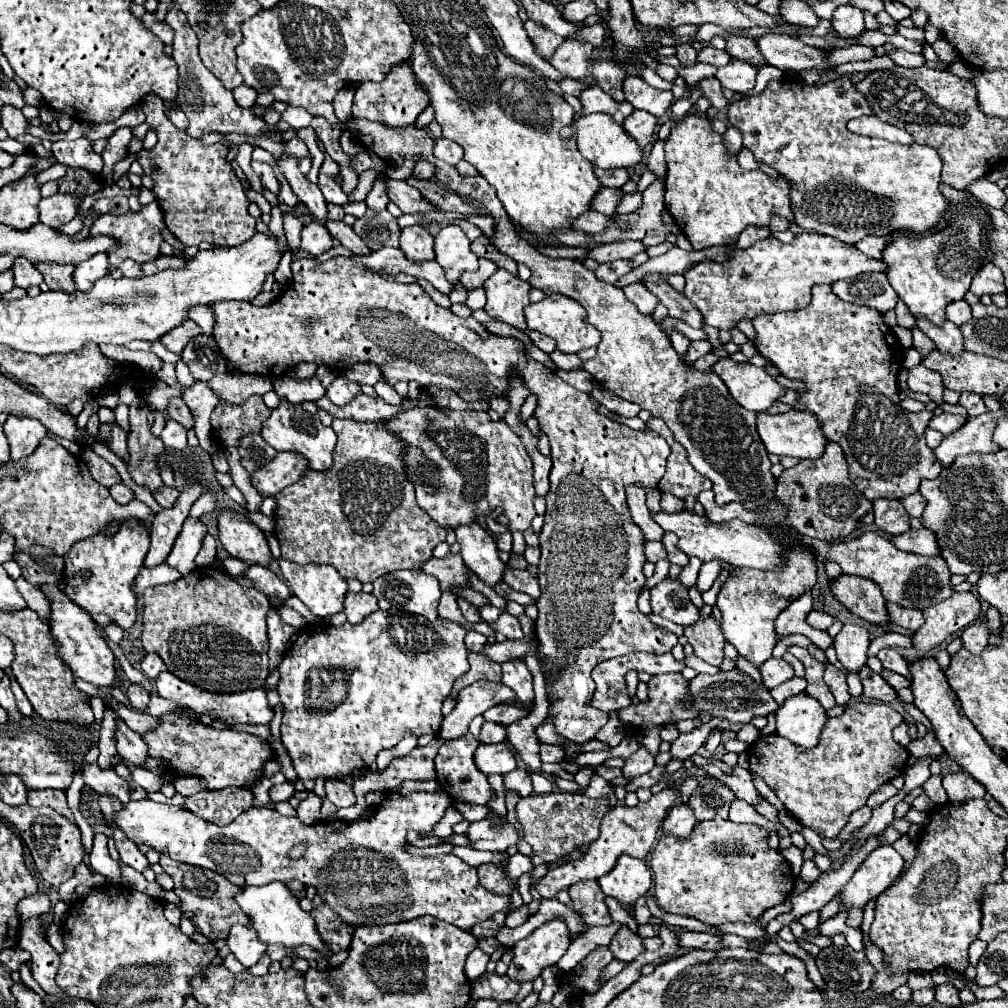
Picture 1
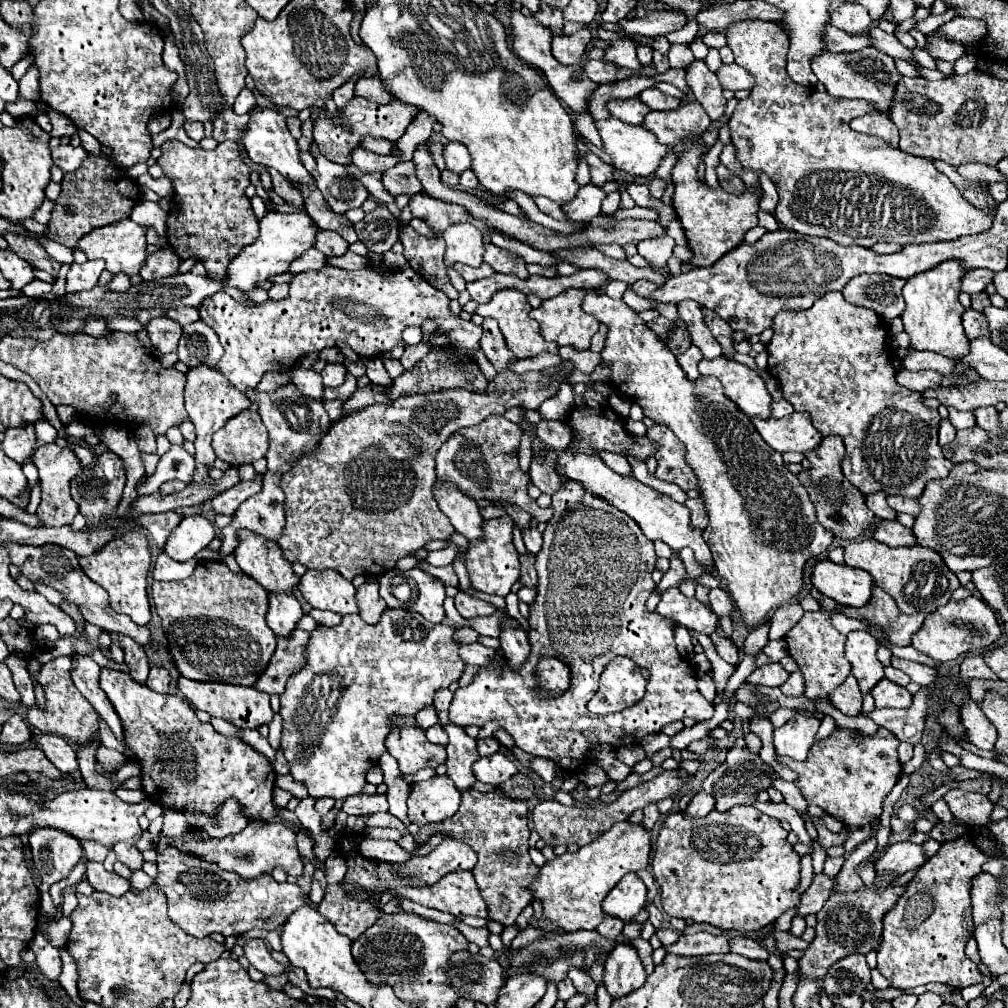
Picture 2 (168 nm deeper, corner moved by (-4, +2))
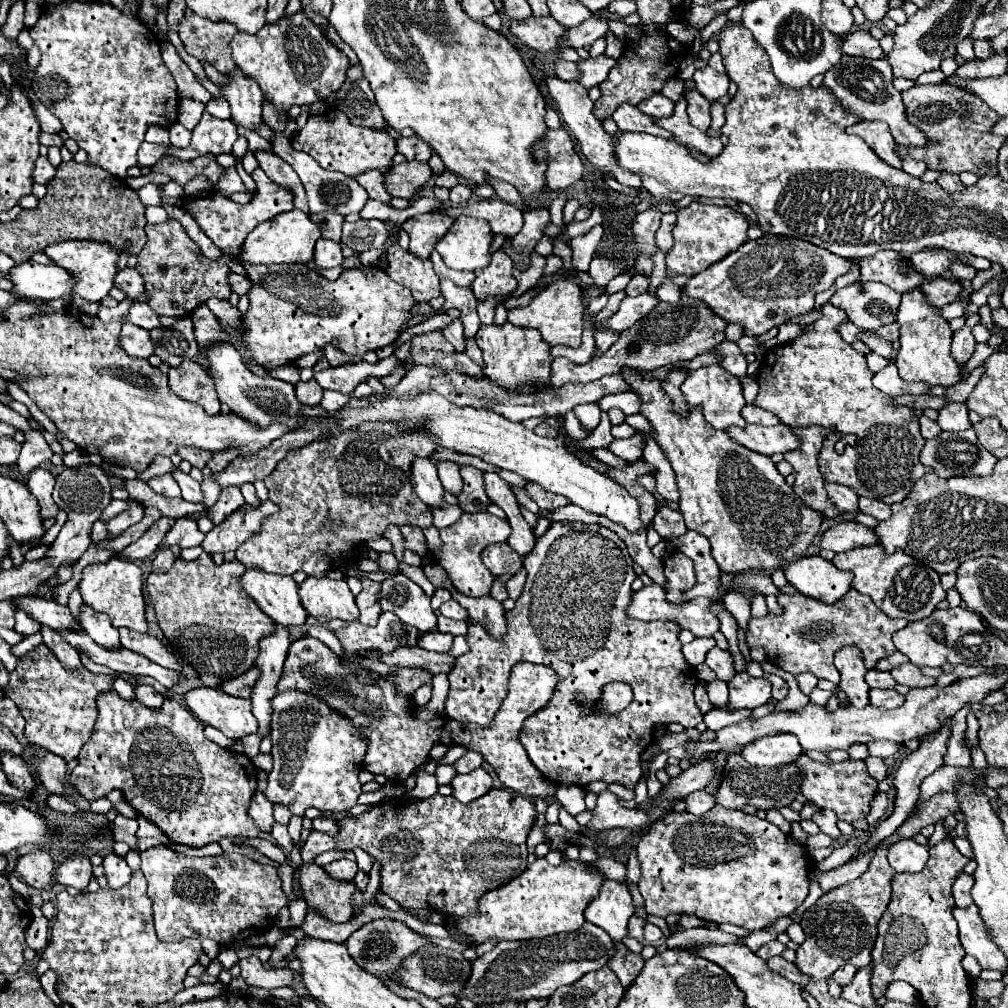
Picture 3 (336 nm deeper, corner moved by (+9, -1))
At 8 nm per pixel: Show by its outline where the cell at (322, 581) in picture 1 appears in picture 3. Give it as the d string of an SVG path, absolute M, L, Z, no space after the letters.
M309 576L299 586L299 598L303 608L319 622L329 622L335 618L353 622L359 618L355 596L351 594L345 578L329 580Z

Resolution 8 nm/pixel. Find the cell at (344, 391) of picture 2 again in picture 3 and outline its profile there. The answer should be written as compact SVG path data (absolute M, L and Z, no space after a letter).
M315 380L297 382L297 386L295 386L297 400L301 400L301 404L307 404L307 406L317 406L321 400L321 394L323 394L323 390L319 388L319 384Z

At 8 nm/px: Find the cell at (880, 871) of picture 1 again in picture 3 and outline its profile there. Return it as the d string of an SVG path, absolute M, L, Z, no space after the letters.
M899 840L889 848L889 864L895 872L921 872L929 858L929 848L915 840Z

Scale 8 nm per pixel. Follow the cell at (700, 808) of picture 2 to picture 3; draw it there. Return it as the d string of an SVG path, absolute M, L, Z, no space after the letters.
M699 790L699 792L689 794L689 796L685 798L685 802L687 802L687 810L689 810L691 814L701 816L701 814L705 814L707 810L711 810L711 808L715 806L715 796L709 794L709 792L705 792L705 790Z

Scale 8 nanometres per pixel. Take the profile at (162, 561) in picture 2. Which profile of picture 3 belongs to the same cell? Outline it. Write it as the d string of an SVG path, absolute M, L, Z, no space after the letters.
M163 548L157 552L157 556L153 560L153 570L169 570L175 560L177 560L177 556L169 548Z

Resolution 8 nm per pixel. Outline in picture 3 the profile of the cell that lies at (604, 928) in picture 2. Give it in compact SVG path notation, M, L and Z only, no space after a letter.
M617 942L615 948L617 948L617 952L615 952L615 956L609 960L607 966L617 974L617 978L619 978L621 984L623 984L623 988L627 990L627 988L633 984L633 980L637 978L637 974L641 972L645 960L641 958L641 954L629 952L623 942Z

